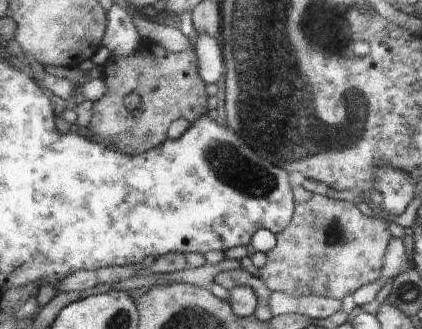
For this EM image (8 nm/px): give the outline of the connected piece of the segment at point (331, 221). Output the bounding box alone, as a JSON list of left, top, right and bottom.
[258,184,393,300]

